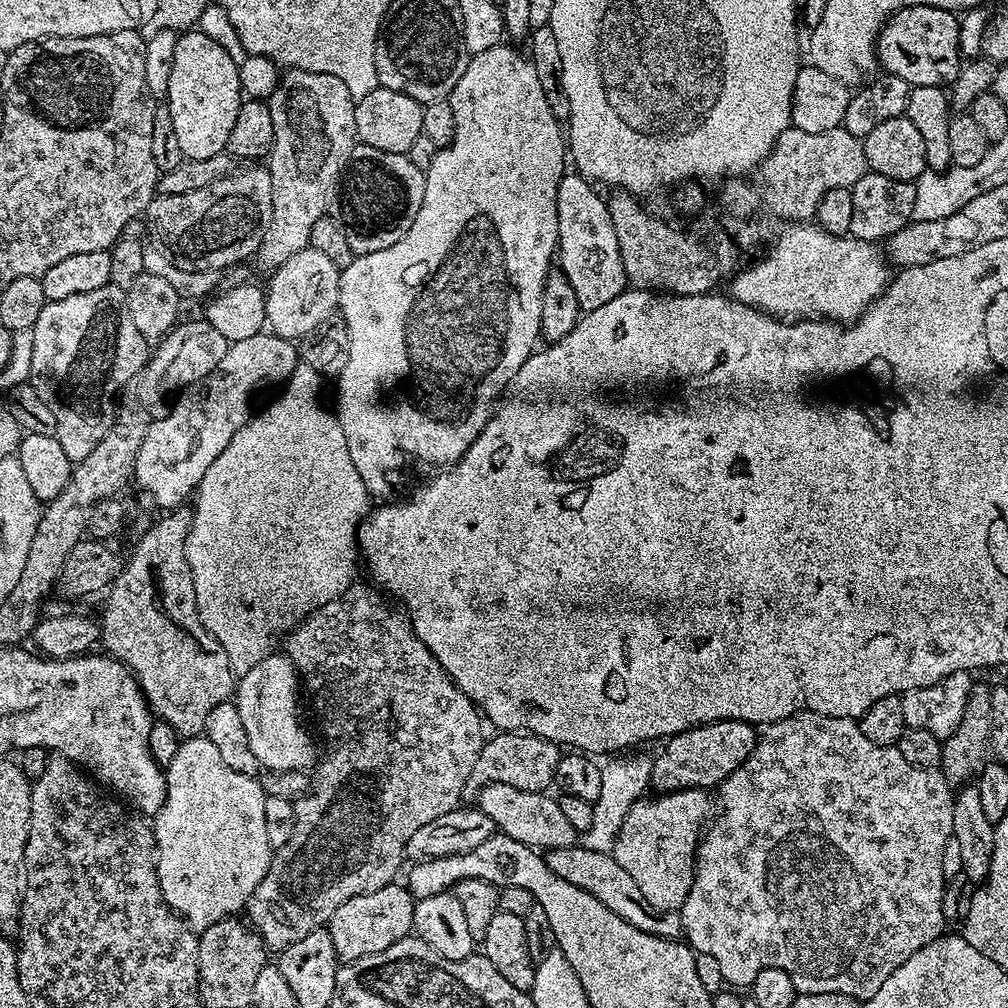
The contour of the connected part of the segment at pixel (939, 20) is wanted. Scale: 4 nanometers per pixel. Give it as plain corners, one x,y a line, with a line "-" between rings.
914,6
895,12
880,30
880,38
876,41
878,64
887,75
902,78
913,86
951,85
955,76
960,73
962,57
960,54
960,21
957,13
947,12
941,8
930,6

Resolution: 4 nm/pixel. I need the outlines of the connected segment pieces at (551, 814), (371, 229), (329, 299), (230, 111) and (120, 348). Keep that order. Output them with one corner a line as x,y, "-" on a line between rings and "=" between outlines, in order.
487,784
478,793
478,808
493,819
497,833
514,838
528,848
547,850
549,848
574,848
578,844
578,834
570,826
566,814
562,814
559,799
543,792
523,792
505,784
=
357,143
338,185
338,215
352,253
365,256
402,242
410,226
414,226
418,210
422,210
425,175
425,169
414,166
403,152
374,150
374,146
=
304,248
294,258
286,258
282,266
271,273
269,284
266,284
264,297
266,298
266,324
273,336
280,336
284,340
299,342
318,326
328,316
337,311
340,303
340,274
341,269
330,262
330,258
318,254
318,250
=
185,30
179,33
178,46
174,49
166,103
185,160
214,158
214,154
227,149
230,129
238,119
242,103
240,69
214,38
201,30
=
110,283
102,286
102,290
90,290
87,294
74,294
71,298
48,301
42,310
42,314
38,314
38,322
30,330
30,339
32,341
32,361
30,362
32,374
30,382
34,386
34,390
38,390
38,394
42,394
42,398
48,403
50,410
54,410
54,422
56,423
55,438
62,446
66,458
70,458
73,462
86,458
86,454
90,454
90,450
94,450
94,446
98,446
98,442
102,442
102,438
106,438
106,430
110,430
110,426
114,422
118,407
116,395
119,394
120,387
132,375
133,379
143,369
150,355
149,341
144,340
142,334
138,334
134,321
130,319
130,310
126,306
125,289
119,288
117,284

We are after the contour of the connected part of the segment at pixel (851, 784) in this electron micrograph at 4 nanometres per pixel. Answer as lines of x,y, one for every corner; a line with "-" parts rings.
798,712
775,720
759,733
754,754
718,786
724,799
724,816
717,815
705,829
697,845
697,862
690,894
679,911
681,931
694,952
711,954
722,969
725,985
736,990
747,989
762,974
762,970
786,970
794,982
797,993
846,994
857,1002
874,998
882,982
922,946
945,935
942,898
946,877
942,872
942,856
946,840
952,836
954,826
953,785
948,783
939,768
910,766
902,758
899,747
878,746
862,734
859,723
850,716
827,716
817,712

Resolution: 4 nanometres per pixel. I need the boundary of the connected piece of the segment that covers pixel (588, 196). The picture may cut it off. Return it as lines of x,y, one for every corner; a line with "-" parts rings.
579,174
564,175
558,186
558,266
570,286
574,286
574,294
584,312
606,306
610,298
618,298
618,294
625,292
628,284
608,200
595,190
593,181

